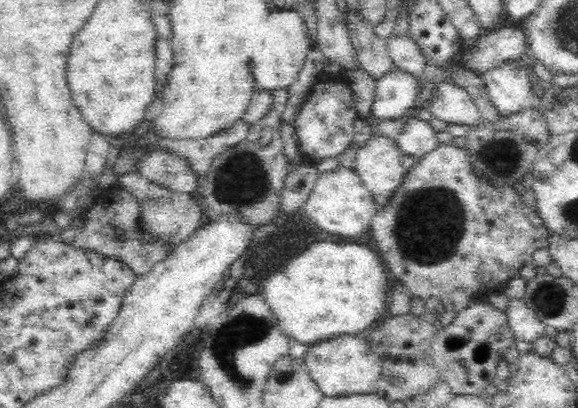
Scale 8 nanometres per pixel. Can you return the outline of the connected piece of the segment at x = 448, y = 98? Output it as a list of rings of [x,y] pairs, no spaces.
[[[454,81],[437,84],[437,91],[429,110],[434,118],[447,123],[467,124],[474,127],[484,124],[479,106]]]

